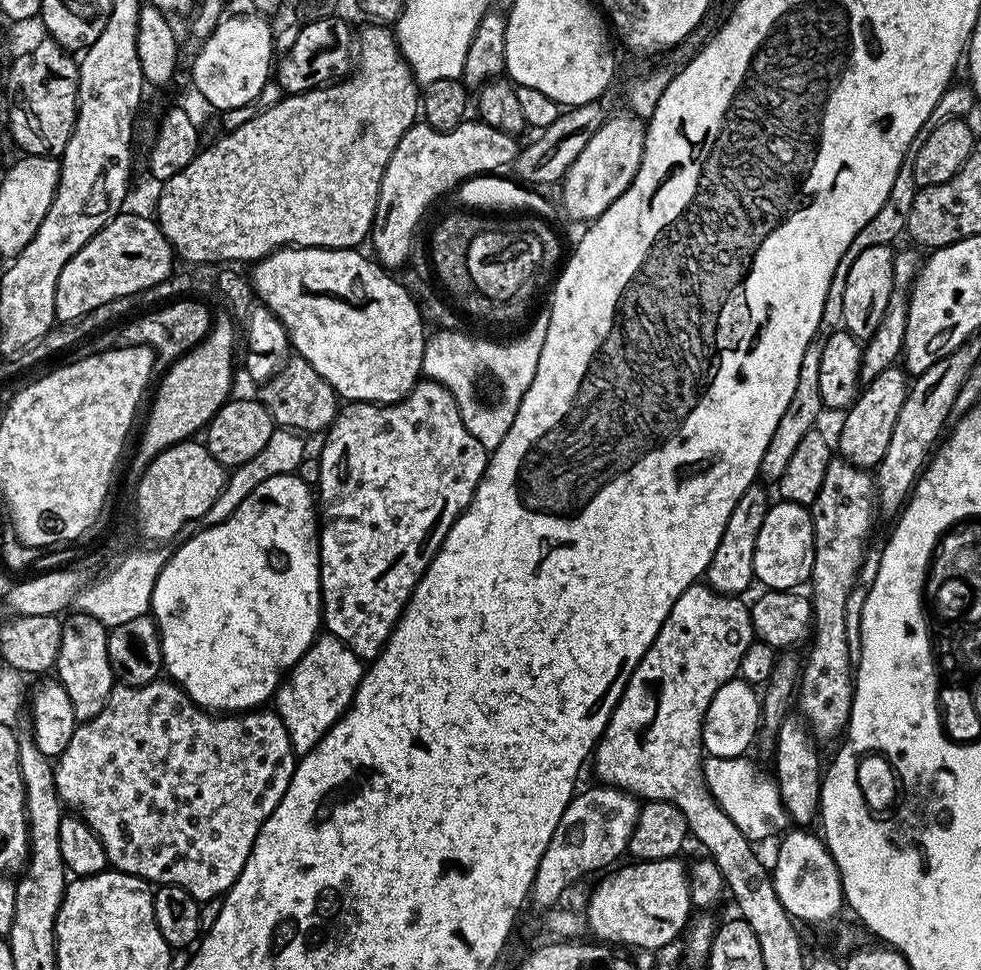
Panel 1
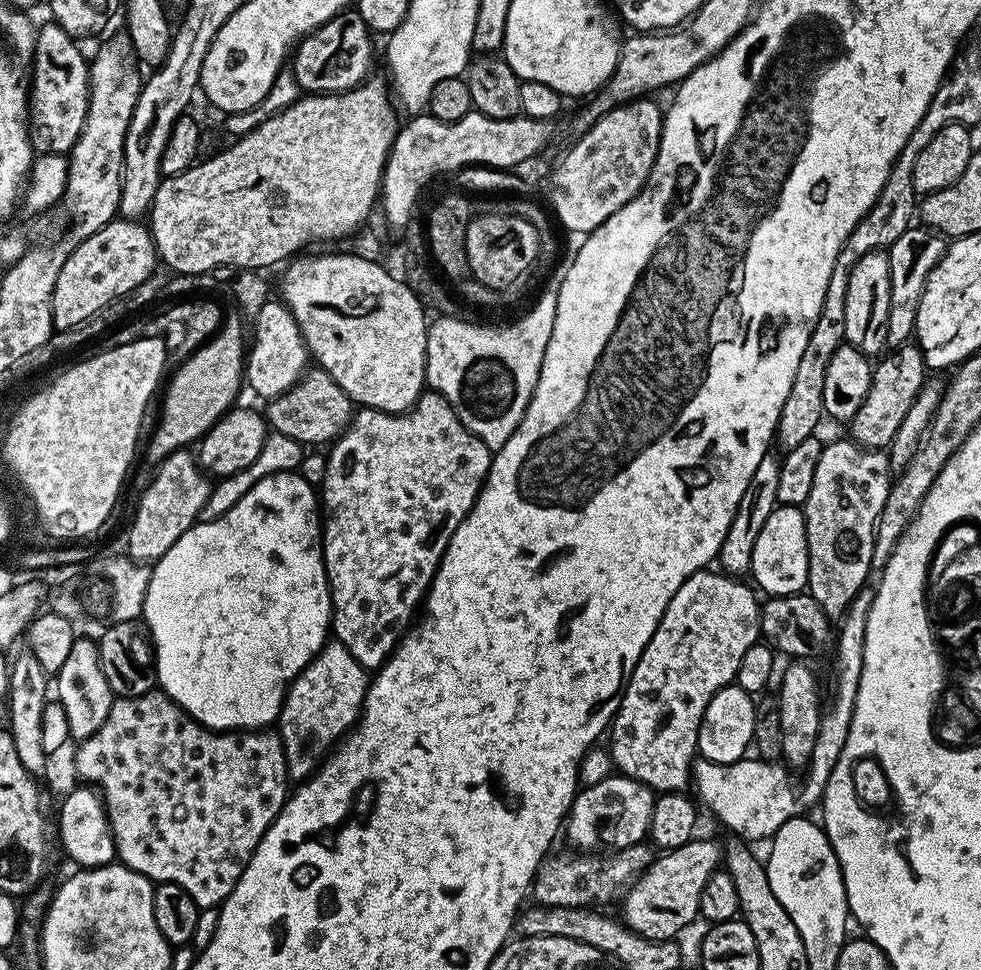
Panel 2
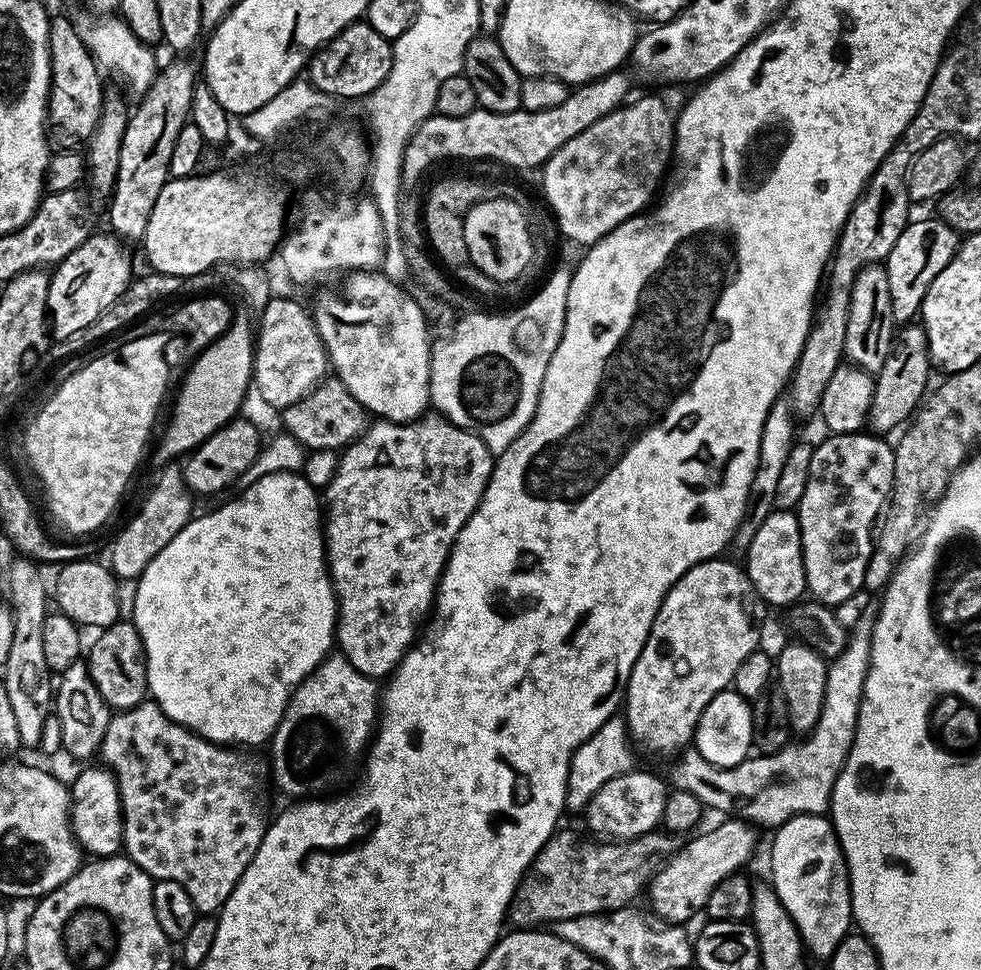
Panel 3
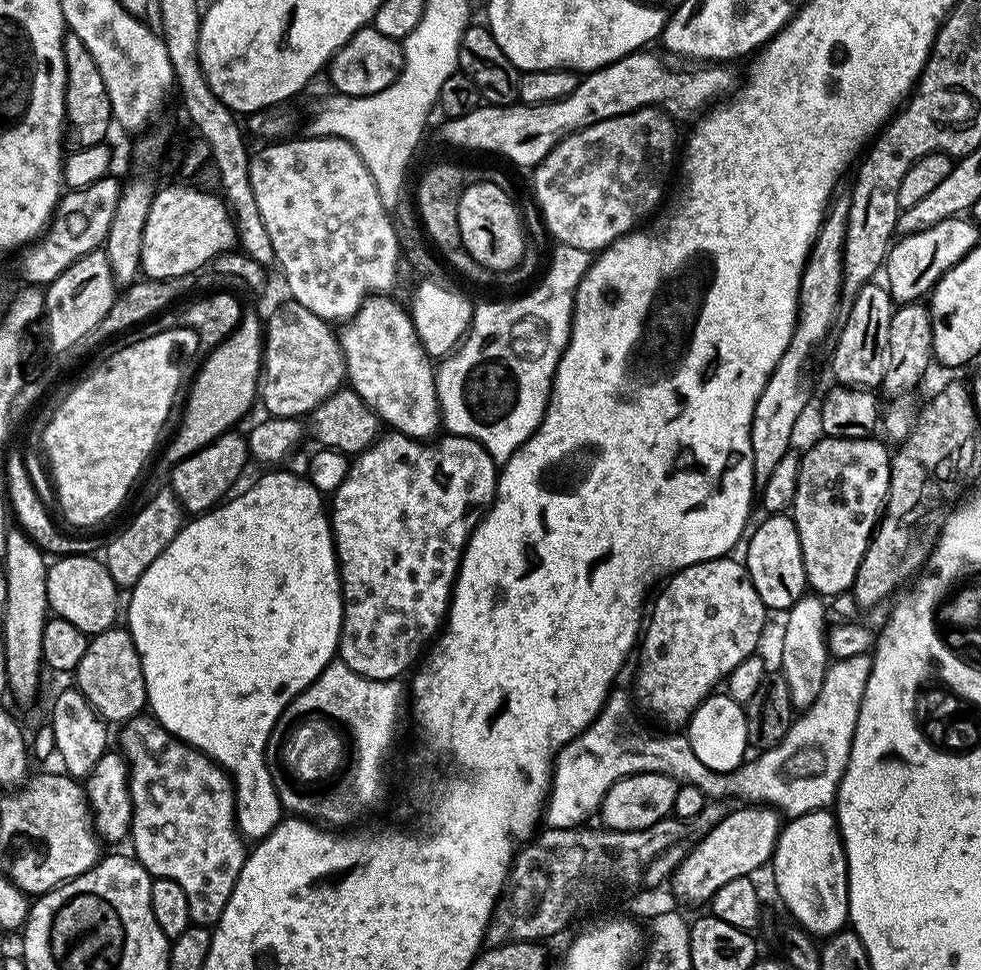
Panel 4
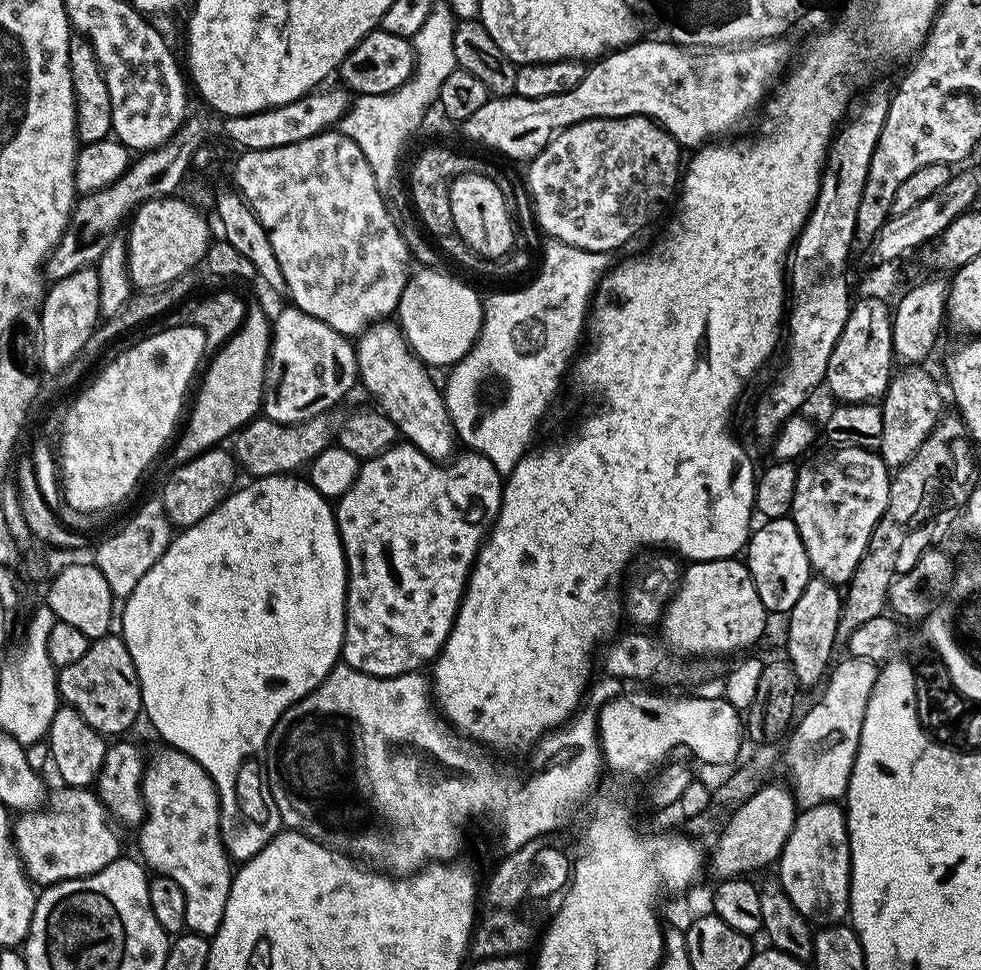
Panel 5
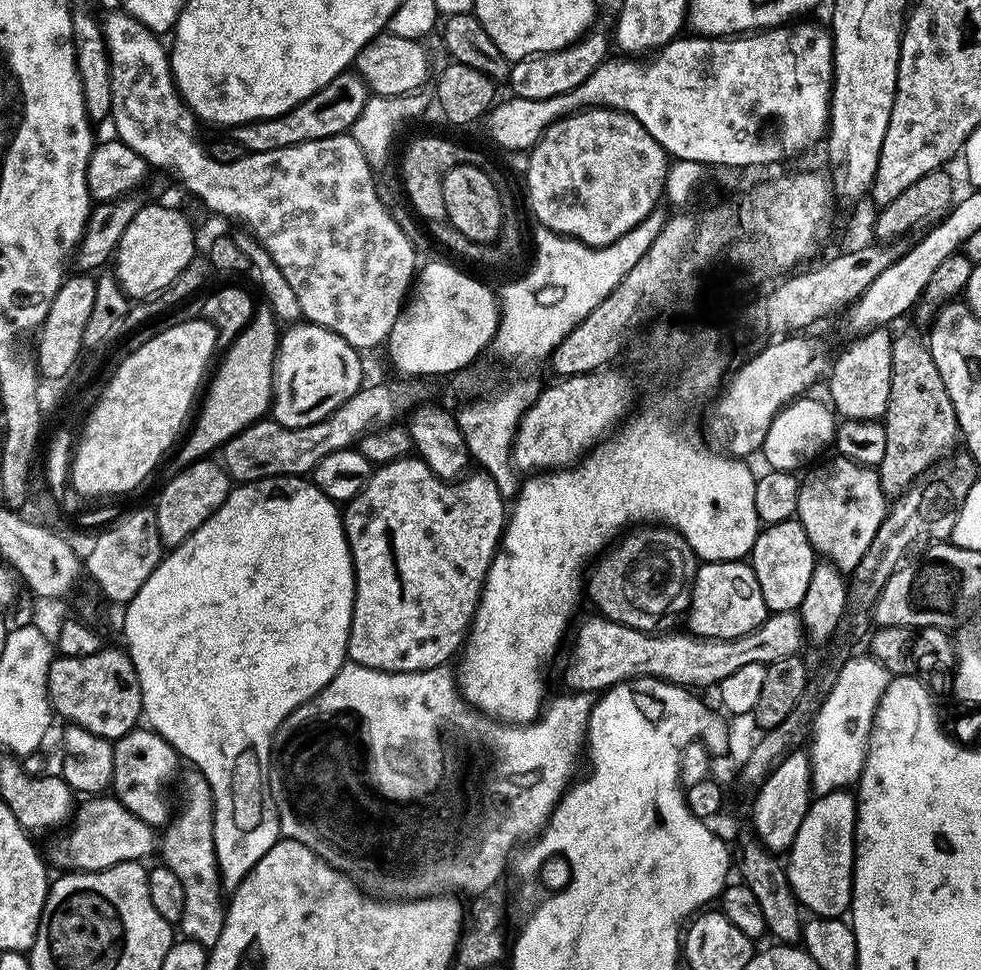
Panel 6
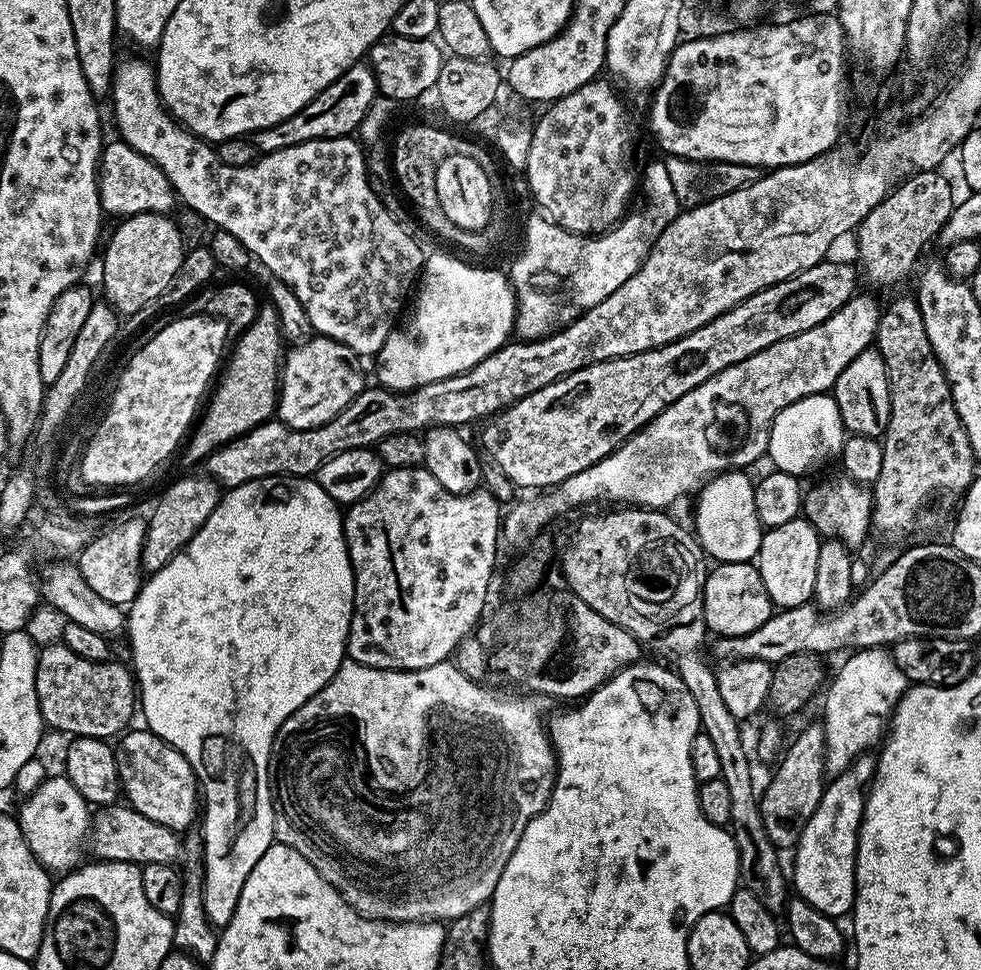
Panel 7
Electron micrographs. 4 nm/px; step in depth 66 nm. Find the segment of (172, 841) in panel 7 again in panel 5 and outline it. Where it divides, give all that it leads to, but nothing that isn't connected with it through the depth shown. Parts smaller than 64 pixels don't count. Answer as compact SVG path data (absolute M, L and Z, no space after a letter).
M57 787L57 792L47 797L43 808L34 812L22 812L15 817L12 826L12 839L16 845L16 852L20 855L20 861L24 863L24 870L28 879L36 886L60 884L64 880L82 878L90 874L98 874L110 862L121 859L120 836L113 817L105 808L100 797L91 787L70 788Z

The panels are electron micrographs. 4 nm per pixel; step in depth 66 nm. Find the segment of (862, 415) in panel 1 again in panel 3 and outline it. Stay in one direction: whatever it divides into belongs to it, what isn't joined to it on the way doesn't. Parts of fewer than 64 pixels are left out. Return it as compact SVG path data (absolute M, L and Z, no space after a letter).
M909 322L897 327L892 337L890 354L886 354L882 370L874 376L876 385L867 422L867 427L873 433L888 434L884 432L892 432L896 427L899 429L915 413L930 388L928 368L930 369L928 339L924 333L923 323Z

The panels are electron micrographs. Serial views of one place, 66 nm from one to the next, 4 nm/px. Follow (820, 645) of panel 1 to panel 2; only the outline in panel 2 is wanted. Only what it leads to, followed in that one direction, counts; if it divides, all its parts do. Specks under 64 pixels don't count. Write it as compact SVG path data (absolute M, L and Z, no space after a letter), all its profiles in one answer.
M839 438L824 445L822 458L818 458L818 467L814 470L814 483L810 486L810 498L802 505L806 522L806 542L808 543L808 595L824 608L829 618L843 617L854 602L858 590L869 583L873 575L872 555L876 541L876 521L888 493L892 491L893 477L888 477L890 456L887 451L878 448L863 448L851 438Z

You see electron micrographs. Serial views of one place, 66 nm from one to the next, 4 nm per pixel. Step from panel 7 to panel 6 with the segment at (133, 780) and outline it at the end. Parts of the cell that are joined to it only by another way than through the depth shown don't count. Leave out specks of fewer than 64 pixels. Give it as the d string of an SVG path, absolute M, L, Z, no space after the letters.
M137 726L122 738L118 738L112 746L114 754L114 774L112 775L111 795L116 797L134 818L142 818L142 822L151 824L160 830L169 823L174 808L168 805L168 787L173 787L177 779L176 749L168 745L151 727Z

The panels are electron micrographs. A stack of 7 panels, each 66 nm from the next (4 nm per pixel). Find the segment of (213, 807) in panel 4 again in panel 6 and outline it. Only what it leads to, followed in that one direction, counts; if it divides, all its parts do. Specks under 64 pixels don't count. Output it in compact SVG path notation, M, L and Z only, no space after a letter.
M188 770L188 773L183 776L184 773L178 780L178 788L180 784L180 805L178 803L175 805L174 815L159 837L158 852L159 855L164 855L163 867L174 870L174 874L178 874L178 878L182 878L182 886L186 890L186 910L182 914L178 925L179 931L184 931L181 932L183 939L193 940L204 948L211 950L218 942L219 936L222 935L226 911L225 901L223 899L220 901L222 881L216 855L214 854L214 798L210 790L210 782L206 782L206 778L202 773Z

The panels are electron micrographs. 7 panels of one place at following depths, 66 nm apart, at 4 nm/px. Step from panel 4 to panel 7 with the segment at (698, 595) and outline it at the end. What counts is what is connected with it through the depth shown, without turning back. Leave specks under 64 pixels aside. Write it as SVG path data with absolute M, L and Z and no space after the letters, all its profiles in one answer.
M755 563L721 564L704 578L704 622L709 633L716 632L717 637L741 636L758 630L771 618L774 605L762 586L760 572Z

